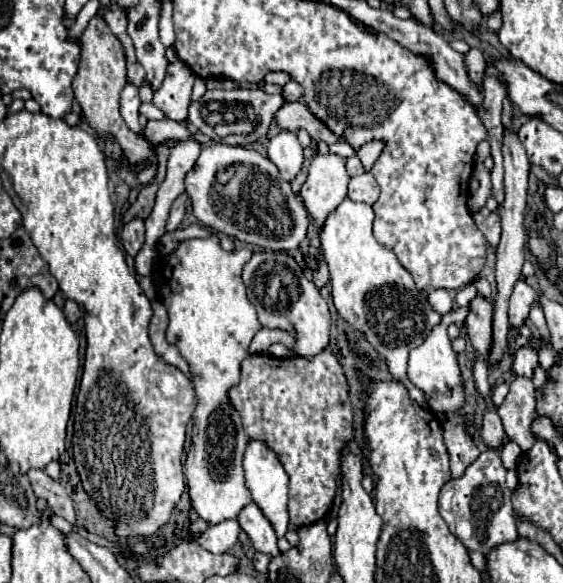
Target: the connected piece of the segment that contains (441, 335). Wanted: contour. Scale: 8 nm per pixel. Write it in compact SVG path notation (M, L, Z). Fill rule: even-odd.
M469 308L452 309L449 315L441 317L441 323L435 325L435 329L425 337L423 345L415 347L409 353L409 367L407 367L407 377L409 381L419 387L427 399L429 399L429 407L439 415L444 417L448 412L456 412L460 410L465 403L465 392L463 389L461 373L459 373L459 365L457 365L457 355L451 349L451 339L447 335L447 327L457 320L465 320L469 313Z

